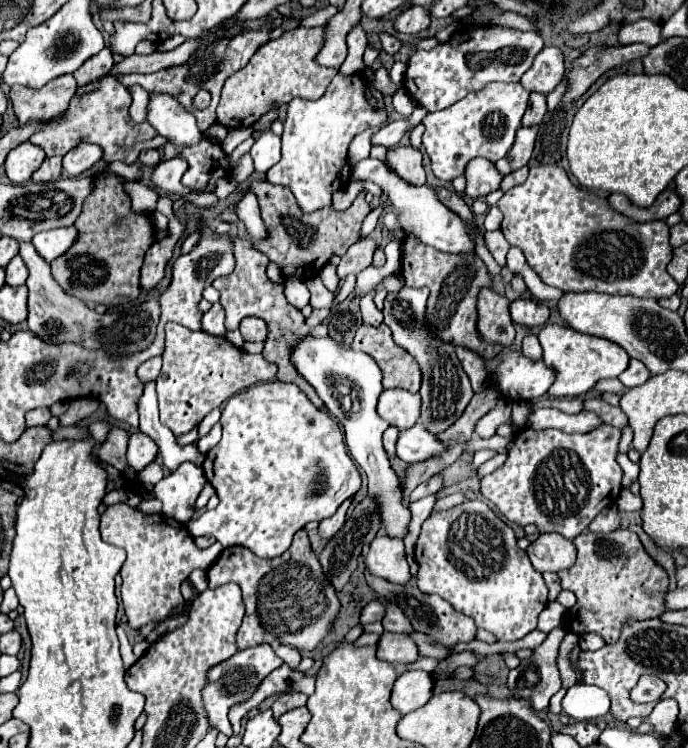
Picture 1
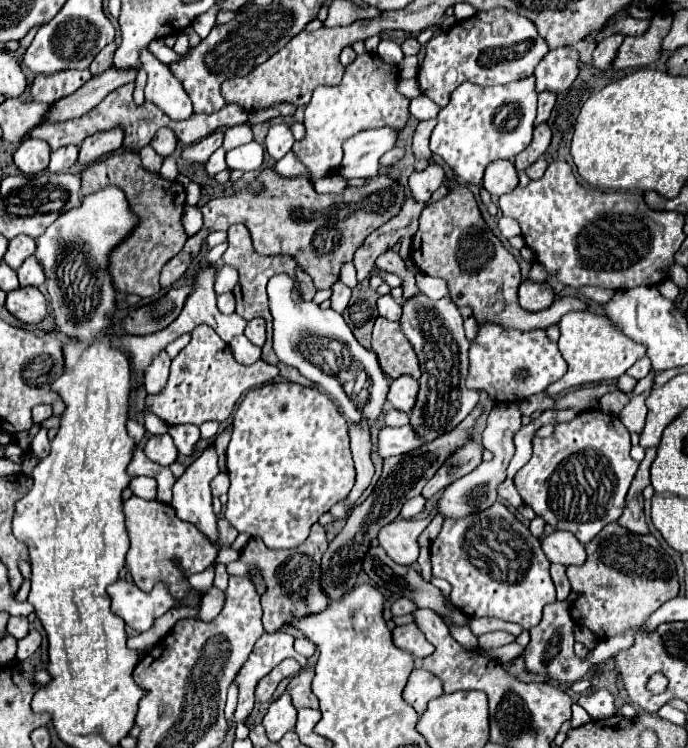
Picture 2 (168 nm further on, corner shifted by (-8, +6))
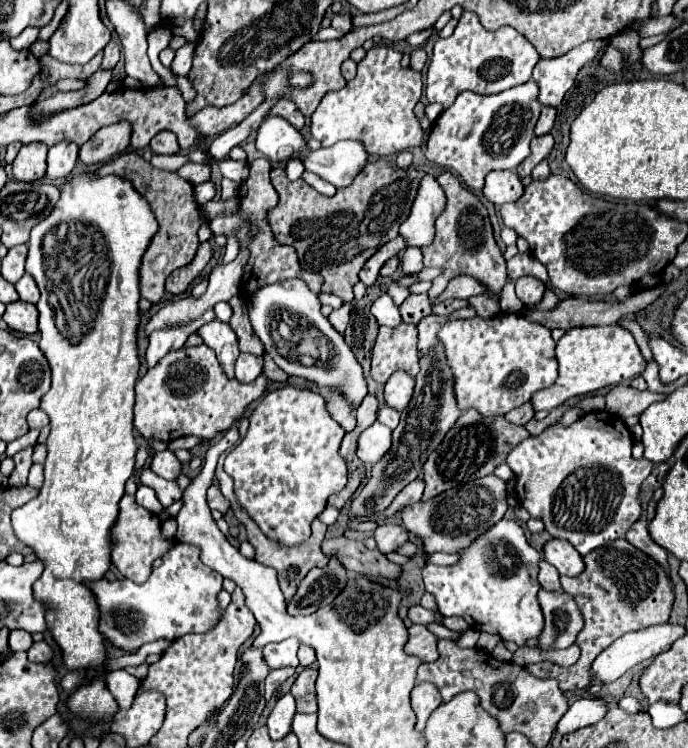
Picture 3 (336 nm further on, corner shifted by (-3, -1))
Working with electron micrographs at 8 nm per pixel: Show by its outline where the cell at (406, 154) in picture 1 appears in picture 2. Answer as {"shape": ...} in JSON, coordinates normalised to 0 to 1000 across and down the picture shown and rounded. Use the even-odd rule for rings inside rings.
{"shape":[[[625,218],[613,229],[602,229],[593,239],[596,255],[599,255],[602,266],[608,266],[608,269],[622,269],[625,258],[631,258],[631,253],[637,253],[637,247],[642,247],[642,245],[645,245],[645,229],[634,218]]]}

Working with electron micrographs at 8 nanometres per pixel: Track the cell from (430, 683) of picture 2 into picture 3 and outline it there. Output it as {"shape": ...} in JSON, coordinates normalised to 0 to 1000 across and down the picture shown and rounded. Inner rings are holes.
{"shape":[[[609,912],[600,925],[597,925],[597,944],[606,955],[606,968],[603,976],[615,979],[624,955],[641,941],[641,928],[635,925],[635,920],[624,912]]]}

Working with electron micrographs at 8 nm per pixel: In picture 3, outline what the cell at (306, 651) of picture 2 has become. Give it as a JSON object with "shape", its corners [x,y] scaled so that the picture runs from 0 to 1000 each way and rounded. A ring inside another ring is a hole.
{"shape":[[[438,861],[435,866],[435,885],[438,885],[438,893],[446,893],[446,890],[455,890],[458,888],[458,869],[452,864],[443,864]]]}

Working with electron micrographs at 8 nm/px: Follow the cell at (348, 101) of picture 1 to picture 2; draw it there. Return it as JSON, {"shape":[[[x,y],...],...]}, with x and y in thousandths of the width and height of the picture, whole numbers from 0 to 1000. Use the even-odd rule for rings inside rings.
{"shape":[[[529,71],[520,74],[500,98],[500,106],[488,116],[459,116],[451,138],[442,148],[442,186],[430,189],[424,205],[436,213],[436,218],[448,226],[448,239],[459,242],[483,234],[494,223],[494,197],[497,191],[520,175],[544,172],[544,170],[573,170],[584,172],[593,162],[593,138],[587,127],[576,122],[578,111],[578,90],[561,87],[549,74]]]}

